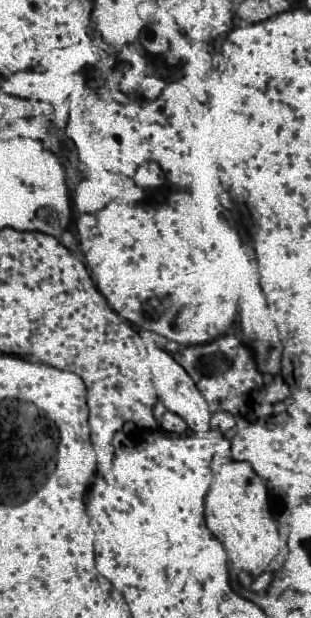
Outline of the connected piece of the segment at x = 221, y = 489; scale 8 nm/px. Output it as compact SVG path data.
M223 463L223 467L211 483L205 501L205 517L207 527L223 543L233 565L249 573L251 577L259 577L261 573L265 573L269 563L279 553L281 537L275 519L267 511L267 491L263 481L253 473L249 463Z

